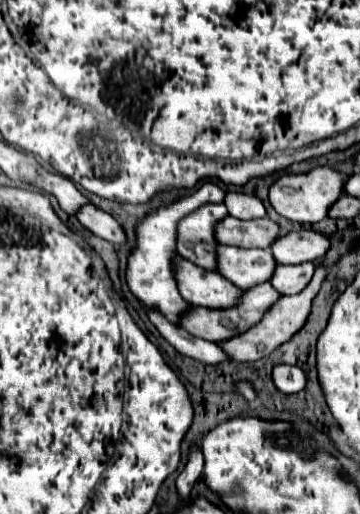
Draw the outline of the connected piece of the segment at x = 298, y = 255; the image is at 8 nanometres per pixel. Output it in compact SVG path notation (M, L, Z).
M289 231L277 243L273 243L273 255L277 263L299 265L305 261L317 261L325 257L331 247L331 237L319 231Z

